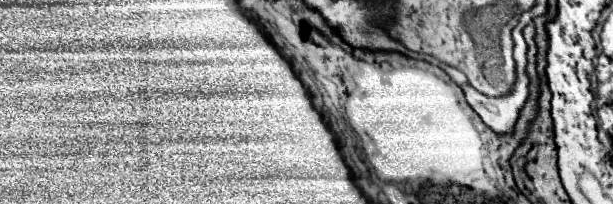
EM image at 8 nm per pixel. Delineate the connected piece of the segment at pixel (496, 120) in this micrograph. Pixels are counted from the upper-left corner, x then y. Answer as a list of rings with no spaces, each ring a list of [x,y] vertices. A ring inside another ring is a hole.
[[[438,65],[440,69],[444,69],[448,73],[448,77],[464,91],[468,105],[480,115],[480,119],[492,127],[498,133],[508,133],[528,97],[528,77],[524,71],[520,71],[520,67],[516,67],[516,83],[510,89],[508,95],[500,95],[500,97],[488,97],[480,91],[476,91],[466,75],[450,65]]]

